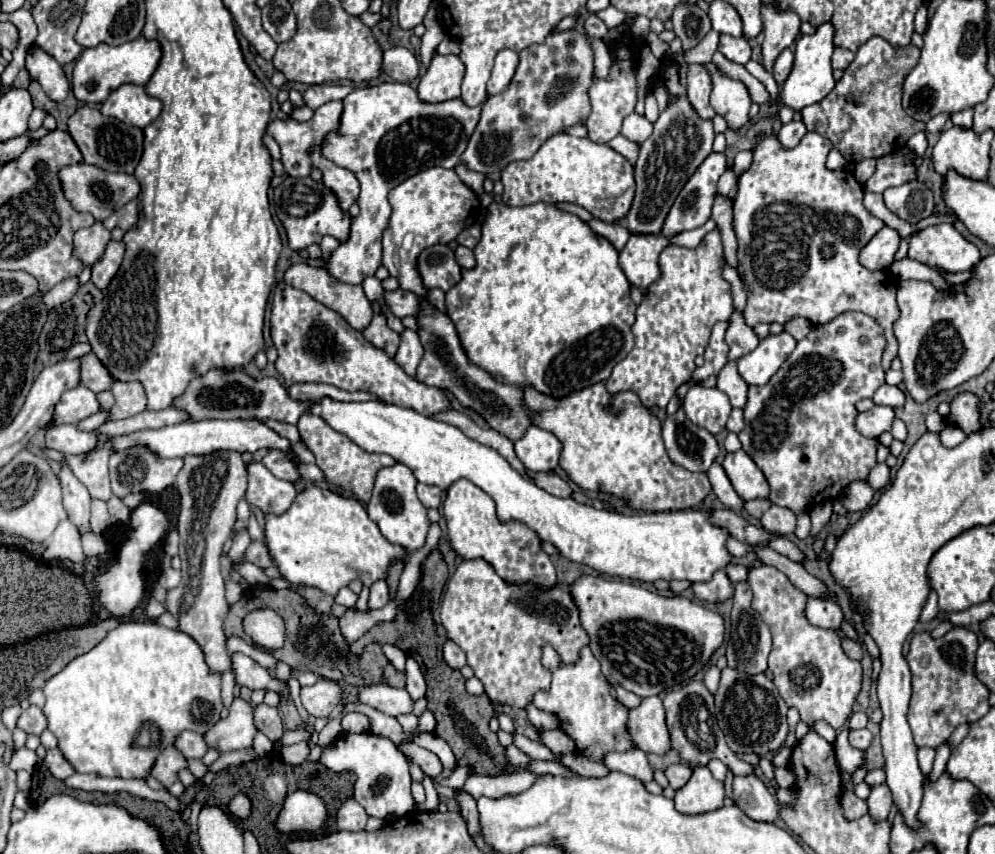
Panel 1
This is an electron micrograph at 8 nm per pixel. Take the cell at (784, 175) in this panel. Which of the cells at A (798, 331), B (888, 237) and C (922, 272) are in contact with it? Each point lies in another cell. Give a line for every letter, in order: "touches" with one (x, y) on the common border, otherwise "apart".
A: touches (799, 318)
B: touches (864, 247)
C: touches (893, 275)

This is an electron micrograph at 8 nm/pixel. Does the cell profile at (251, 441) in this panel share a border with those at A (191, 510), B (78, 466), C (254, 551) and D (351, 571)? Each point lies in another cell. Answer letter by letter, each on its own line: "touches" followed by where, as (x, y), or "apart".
A: touches (213, 451)
B: touches (112, 444)
C: apart
D: apart

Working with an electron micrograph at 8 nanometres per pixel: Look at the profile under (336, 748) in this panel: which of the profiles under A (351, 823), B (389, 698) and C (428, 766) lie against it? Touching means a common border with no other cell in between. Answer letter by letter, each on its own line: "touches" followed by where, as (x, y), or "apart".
A: touches (361, 805)
B: apart
C: touches (402, 754)

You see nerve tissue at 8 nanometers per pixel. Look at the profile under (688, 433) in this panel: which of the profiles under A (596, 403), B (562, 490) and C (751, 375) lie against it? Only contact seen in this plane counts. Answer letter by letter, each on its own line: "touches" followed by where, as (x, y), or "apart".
A: touches (670, 458)
B: apart
C: apart

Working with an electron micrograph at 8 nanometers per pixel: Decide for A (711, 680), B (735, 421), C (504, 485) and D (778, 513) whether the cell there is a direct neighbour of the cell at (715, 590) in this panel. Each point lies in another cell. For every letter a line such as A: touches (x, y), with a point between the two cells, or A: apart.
A: apart
B: apart
C: touches (708, 579)
D: apart

